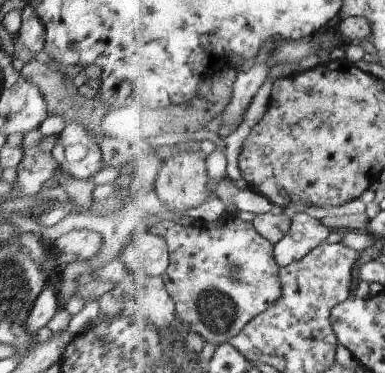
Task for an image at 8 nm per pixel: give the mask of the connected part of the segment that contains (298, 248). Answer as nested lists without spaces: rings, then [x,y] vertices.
[[[297,213],[292,219],[291,231],[274,245],[274,255],[281,267],[304,259],[313,249],[325,243],[329,227],[309,213]]]

